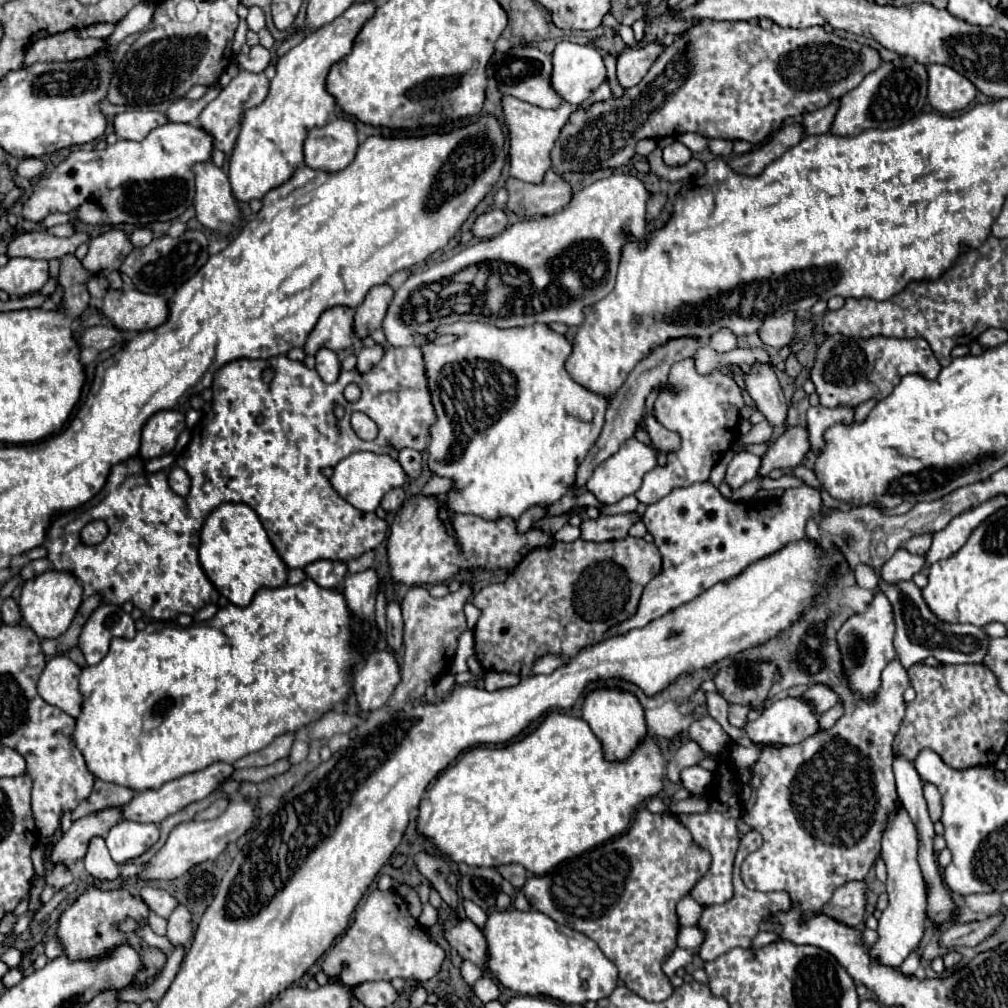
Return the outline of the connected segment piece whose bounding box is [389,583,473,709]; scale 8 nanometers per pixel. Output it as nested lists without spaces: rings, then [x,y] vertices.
[[[463,583],[455,593],[449,593],[441,599],[431,597],[425,587],[411,587],[405,593],[401,601],[405,621],[405,643],[403,643],[405,665],[403,665],[403,679],[397,685],[393,697],[389,699],[389,705],[393,709],[401,709],[407,701],[419,699],[429,685],[433,685],[447,673],[447,653],[451,663],[457,649],[457,639],[467,629],[463,605],[469,601],[471,595],[473,595],[473,583]]]

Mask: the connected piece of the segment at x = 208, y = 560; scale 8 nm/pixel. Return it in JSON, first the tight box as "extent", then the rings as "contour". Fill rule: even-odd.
{"extent":[199,503,287,607],"contour":[[[223,503],[209,513],[201,527],[199,563],[217,591],[239,607],[249,605],[259,589],[275,589],[287,581],[287,567],[275,553],[257,513],[245,503]]]}

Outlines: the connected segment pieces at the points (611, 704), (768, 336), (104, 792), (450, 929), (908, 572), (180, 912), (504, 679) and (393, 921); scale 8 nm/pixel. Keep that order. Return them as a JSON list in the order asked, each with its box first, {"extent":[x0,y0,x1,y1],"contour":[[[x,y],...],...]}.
[{"extent":[583,689,647,761],"contour":[[[597,689],[587,695],[583,703],[583,719],[603,745],[603,755],[607,761],[625,761],[641,745],[647,735],[647,725],[643,717],[643,707],[639,701],[625,691],[617,689]]]},{"extent":[759,313,799,349],"contour":[[[785,313],[779,317],[767,317],[763,323],[763,329],[759,329],[759,335],[765,345],[771,345],[775,349],[783,349],[791,343],[795,335],[795,323],[799,315],[797,313]]]},{"extent":[71,779,133,821],"contour":[[[97,779],[91,797],[87,797],[85,801],[81,801],[81,803],[77,805],[77,809],[71,811],[71,819],[73,819],[73,821],[75,821],[75,819],[81,819],[81,817],[85,817],[85,815],[89,815],[89,813],[93,813],[93,811],[105,809],[105,807],[125,805],[125,803],[131,801],[131,797],[133,797],[133,791],[131,791],[131,789]]]},{"extent":[445,919,489,977],"contour":[[[451,919],[445,925],[445,939],[451,943],[453,949],[457,949],[461,957],[467,957],[469,961],[473,961],[483,971],[483,977],[489,977],[487,939],[473,921]]]},{"extent":[883,549,925,583],"contour":[[[899,549],[895,557],[891,557],[891,561],[887,561],[887,565],[883,567],[883,579],[899,583],[911,579],[915,573],[923,569],[925,569],[925,555],[913,555],[907,549]]]},{"extent":[167,905,193,947],"contour":[[[179,905],[179,909],[175,909],[175,913],[169,917],[167,939],[173,943],[173,947],[187,947],[191,937],[193,937],[191,913],[185,905]]]},{"extent":[485,671,519,691],"contour":[[[487,671],[485,673],[485,689],[487,691],[495,691],[495,689],[503,689],[503,687],[511,687],[519,683],[519,677],[515,677],[513,673],[499,673],[499,671]]]},{"extent":[322,889,445,987],"contour":[[[373,889],[357,907],[351,927],[325,953],[322,971],[329,975],[331,981],[343,981],[351,987],[365,981],[391,981],[395,977],[425,983],[441,971],[443,961],[445,949],[407,913],[407,905],[403,905],[403,899],[395,889]]]}]

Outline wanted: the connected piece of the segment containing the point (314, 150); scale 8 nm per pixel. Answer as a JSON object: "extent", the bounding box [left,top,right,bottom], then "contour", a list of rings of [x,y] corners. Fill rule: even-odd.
{"extent":[305,117,357,173],"contour":[[[337,117],[325,127],[315,127],[305,139],[305,165],[325,173],[345,169],[357,153],[357,129],[351,121]]]}

